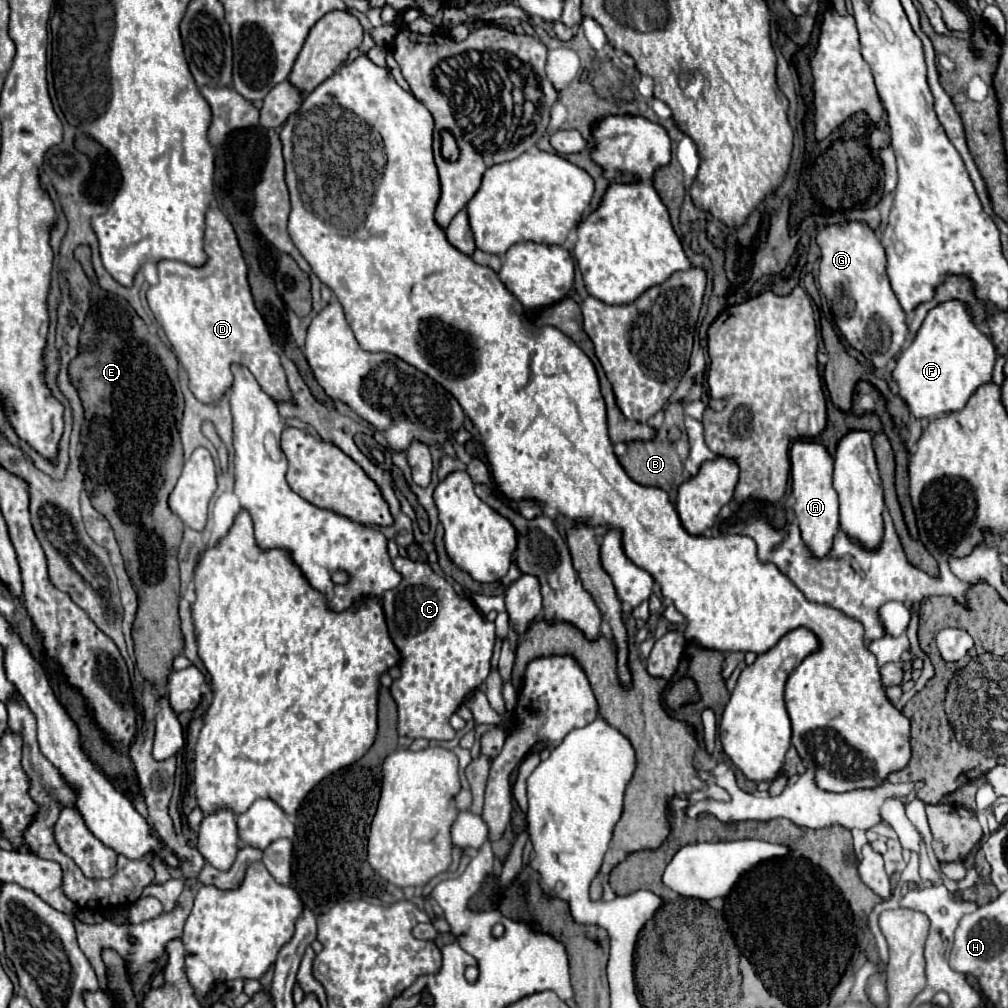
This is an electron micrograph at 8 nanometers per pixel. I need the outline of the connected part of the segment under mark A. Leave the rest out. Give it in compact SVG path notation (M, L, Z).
M794 441L790 449L790 475L794 495L794 519L802 531L802 539L814 557L824 557L838 531L838 495L832 487L832 455L818 441Z

